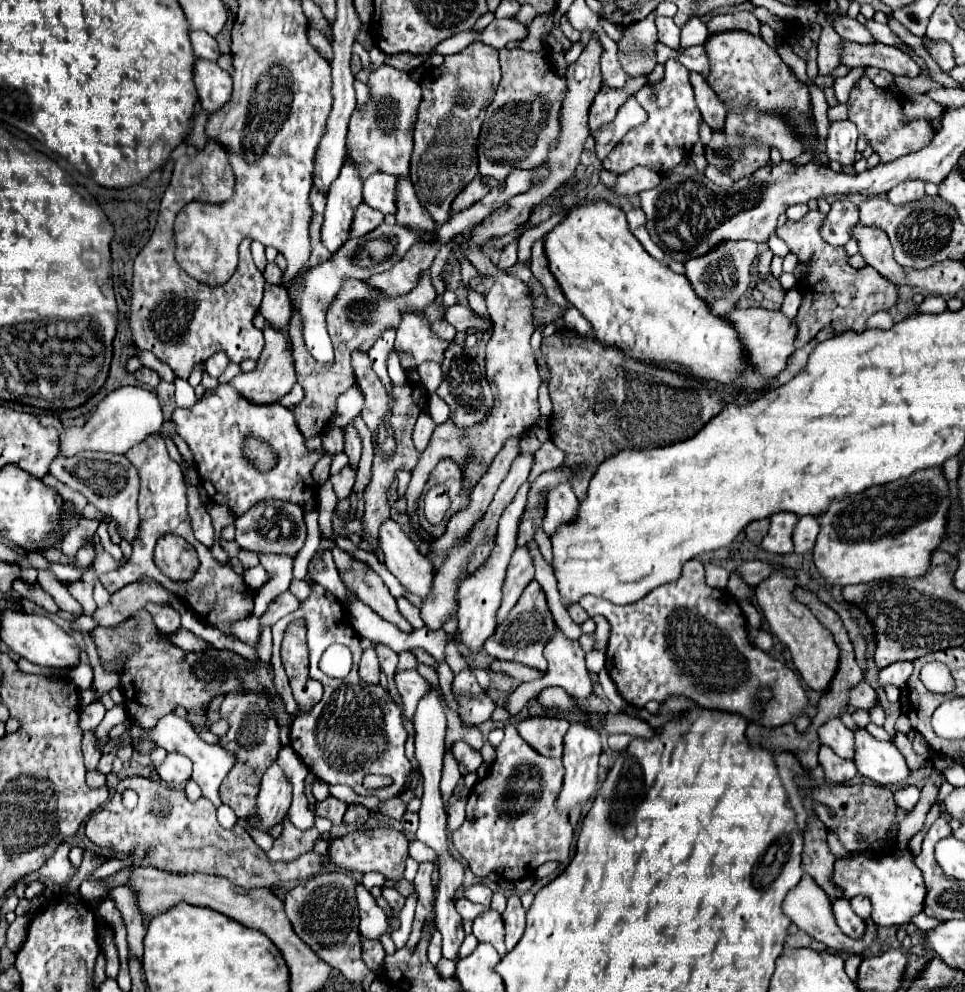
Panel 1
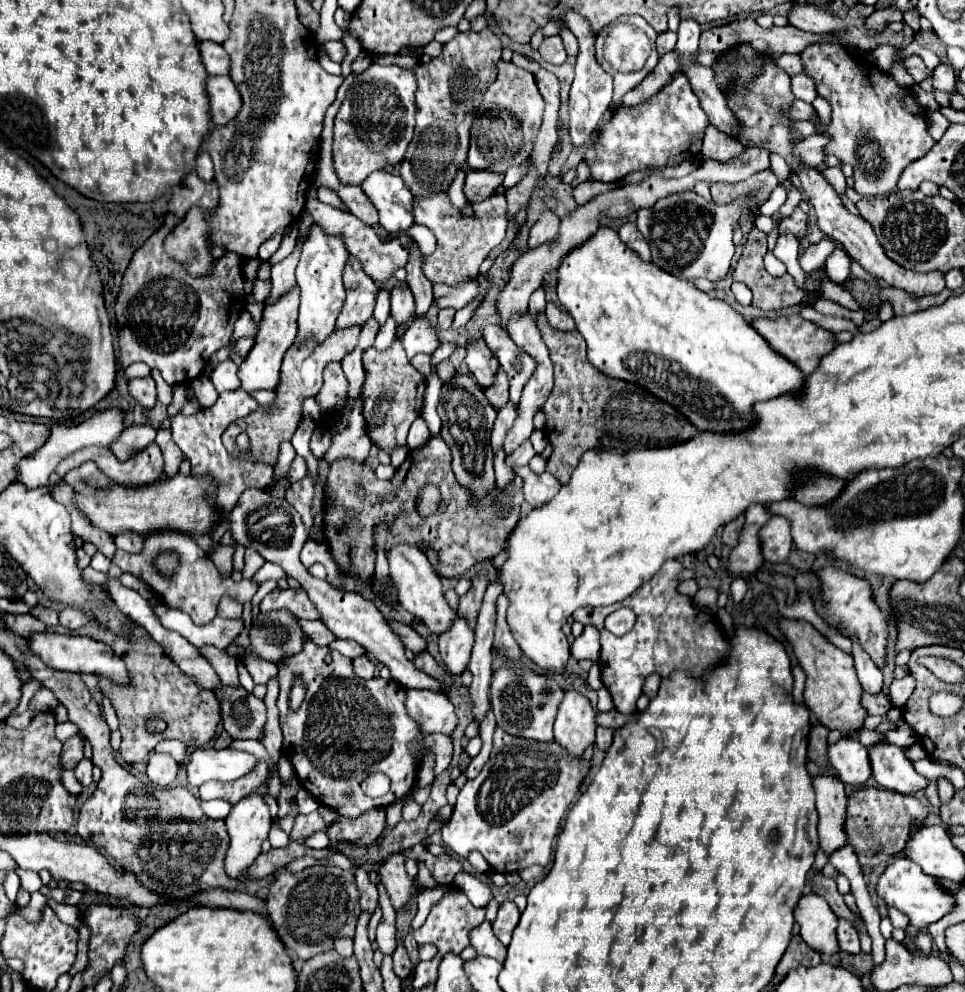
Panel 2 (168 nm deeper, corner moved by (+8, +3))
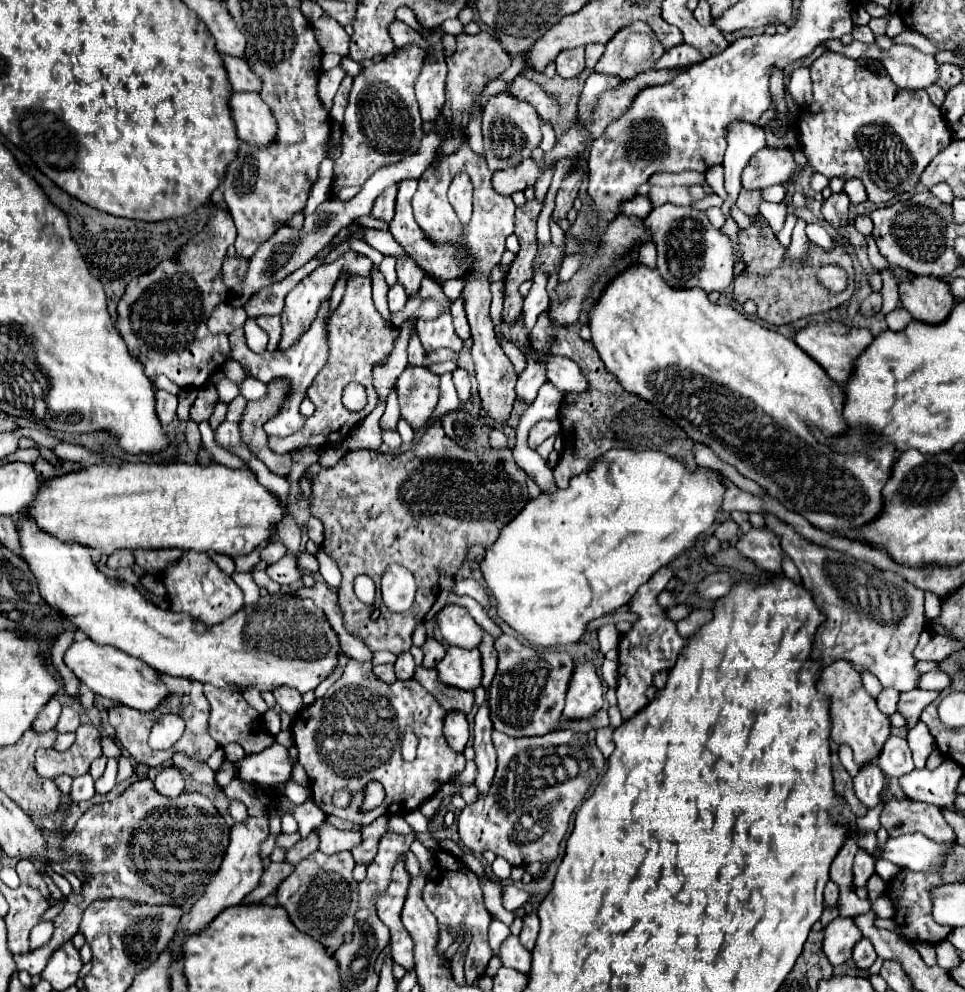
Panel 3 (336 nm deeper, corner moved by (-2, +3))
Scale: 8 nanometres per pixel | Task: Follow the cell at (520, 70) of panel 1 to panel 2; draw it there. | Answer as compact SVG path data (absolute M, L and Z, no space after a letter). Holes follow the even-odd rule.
M498 62L498 78L488 86L470 130L468 164L474 170L494 170L504 174L516 160L528 158L528 150L540 130L544 98L536 86L534 74L518 68L514 62Z

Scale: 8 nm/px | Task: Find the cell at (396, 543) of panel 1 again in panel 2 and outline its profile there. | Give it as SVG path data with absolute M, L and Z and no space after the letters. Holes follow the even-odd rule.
M398 544L398 546L392 546L386 552L386 558L388 558L388 566L390 566L390 582L398 588L398 602L400 602L400 606L406 608L416 618L420 618L434 634L444 632L450 626L450 622L452 622L452 618L456 614L446 604L444 594L442 594L440 578L434 572L434 568L430 566L426 554L420 552L416 546Z

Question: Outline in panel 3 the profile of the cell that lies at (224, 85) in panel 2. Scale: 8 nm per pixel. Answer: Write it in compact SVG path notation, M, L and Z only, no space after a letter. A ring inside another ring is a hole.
M234 92L230 108L240 140L256 146L270 146L276 140L276 120L258 94Z

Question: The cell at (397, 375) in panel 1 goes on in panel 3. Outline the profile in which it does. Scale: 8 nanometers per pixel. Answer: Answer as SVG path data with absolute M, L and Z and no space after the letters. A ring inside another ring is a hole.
M396 282L390 292L388 292L388 302L390 302L390 310L402 310L404 302L406 302L406 290L404 286L400 286L400 282Z

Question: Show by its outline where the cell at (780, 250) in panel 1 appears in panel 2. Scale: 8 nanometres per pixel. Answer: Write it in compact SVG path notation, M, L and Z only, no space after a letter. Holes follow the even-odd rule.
M758 214L758 218L756 218L754 224L756 224L756 228L762 230L764 234L770 234L770 232L776 228L776 220L770 218L770 216L764 216L764 214Z

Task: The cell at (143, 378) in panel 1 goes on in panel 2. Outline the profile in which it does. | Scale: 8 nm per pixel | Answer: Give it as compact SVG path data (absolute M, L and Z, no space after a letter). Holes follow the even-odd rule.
M152 376L128 380L128 390L130 390L130 394L132 394L146 410L150 410L150 408L154 406L154 402L156 402L156 386L154 386Z

